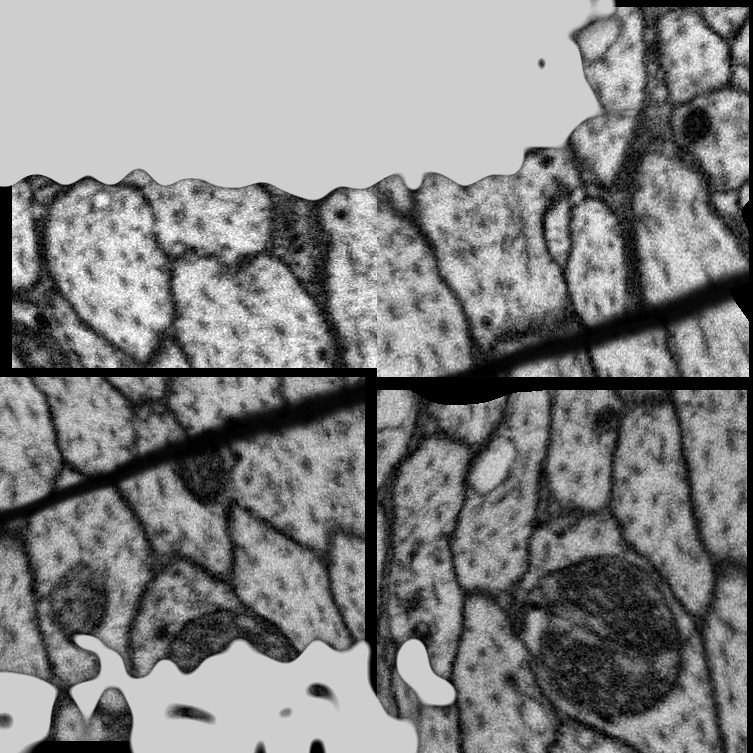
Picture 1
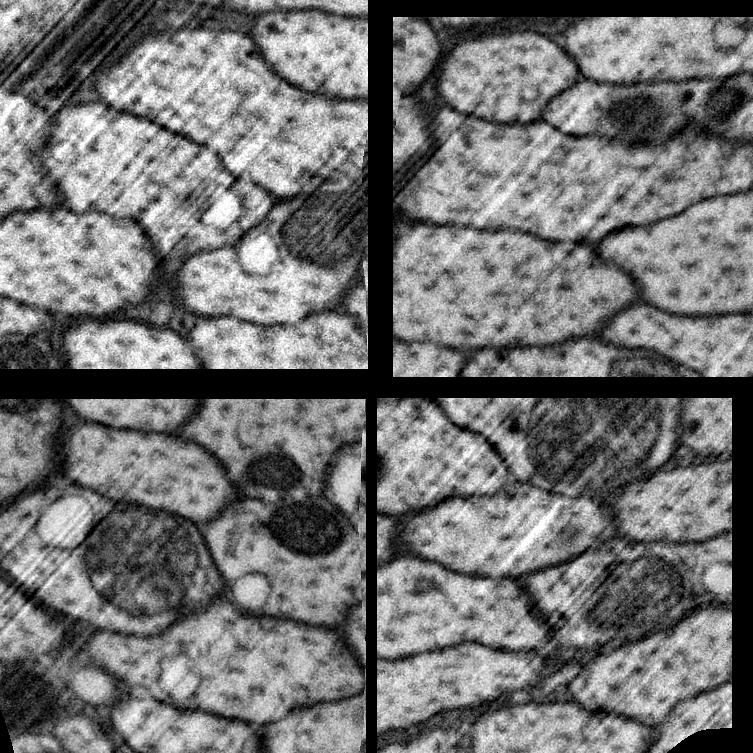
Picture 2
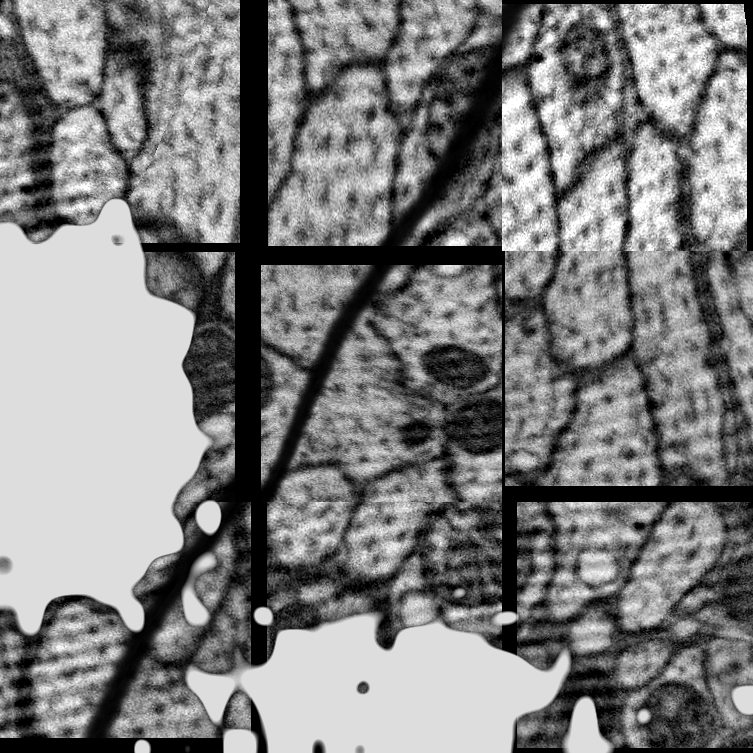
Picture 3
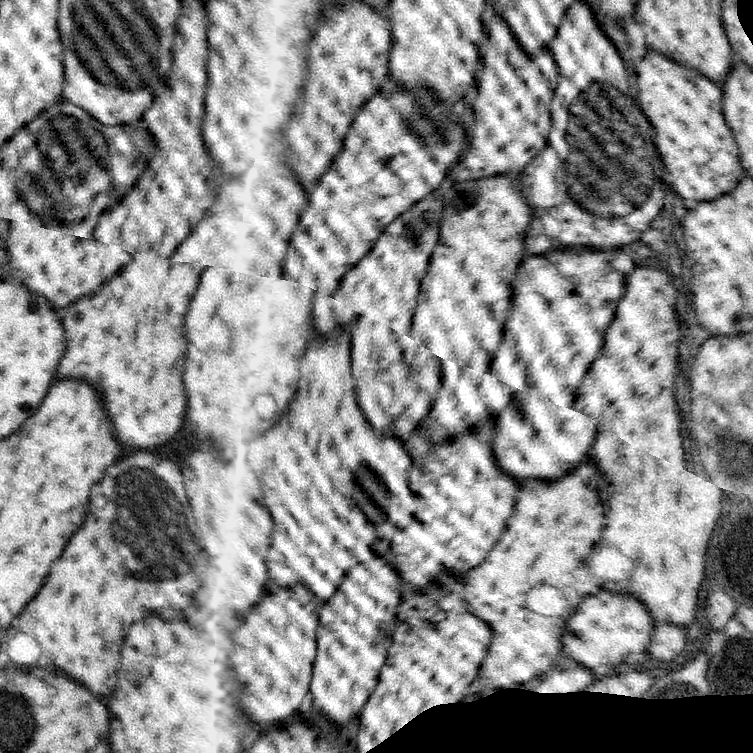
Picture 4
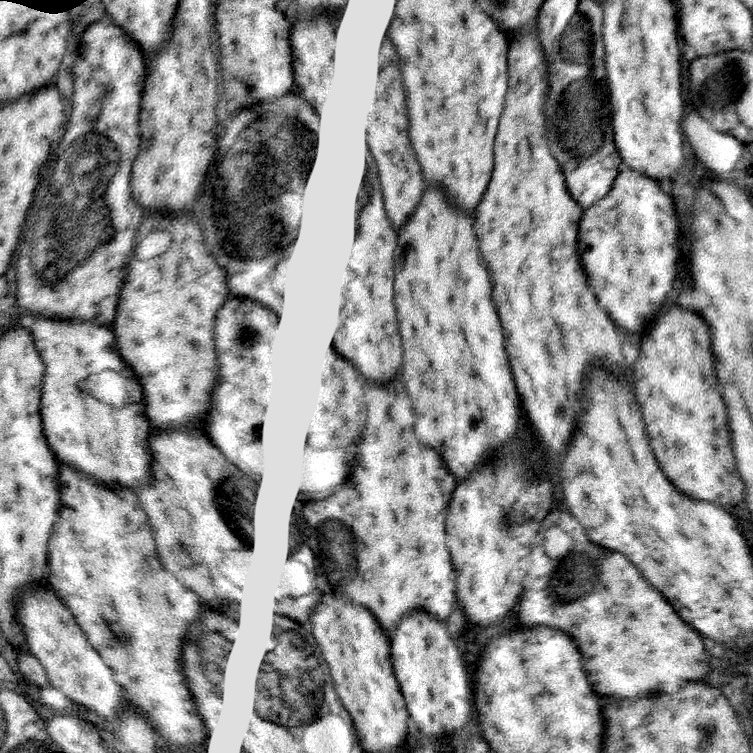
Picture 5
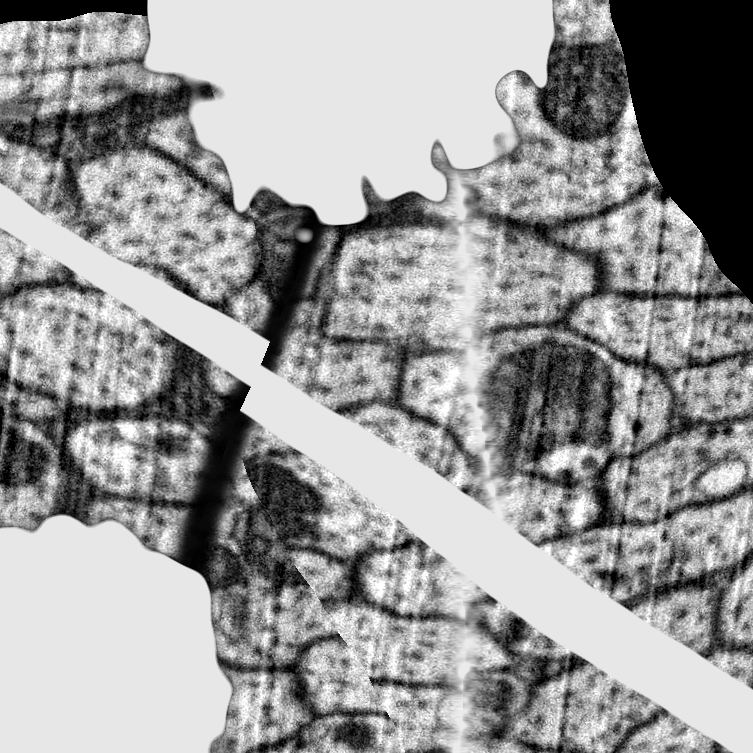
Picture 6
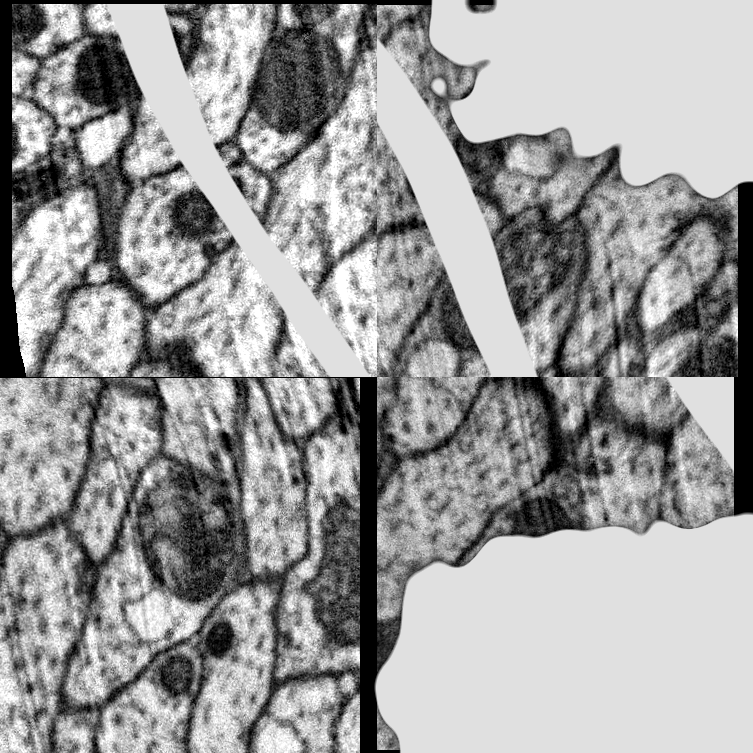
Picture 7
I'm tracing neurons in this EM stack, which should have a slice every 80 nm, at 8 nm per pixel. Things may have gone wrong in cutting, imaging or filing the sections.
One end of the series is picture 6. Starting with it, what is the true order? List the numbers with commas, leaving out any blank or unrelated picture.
6, 1, 3, 2, 5, 7, 4

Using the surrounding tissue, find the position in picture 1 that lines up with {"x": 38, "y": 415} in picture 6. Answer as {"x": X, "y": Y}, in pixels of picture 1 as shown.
{"x": 46, "y": 296}

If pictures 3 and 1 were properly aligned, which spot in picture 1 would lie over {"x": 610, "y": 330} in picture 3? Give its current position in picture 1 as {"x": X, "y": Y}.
{"x": 81, "y": 457}

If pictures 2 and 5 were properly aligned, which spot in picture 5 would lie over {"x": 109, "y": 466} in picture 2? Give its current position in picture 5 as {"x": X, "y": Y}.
{"x": 365, "y": 690}

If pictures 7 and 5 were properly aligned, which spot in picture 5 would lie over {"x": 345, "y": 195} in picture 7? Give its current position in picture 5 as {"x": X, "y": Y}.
{"x": 508, "y": 232}

